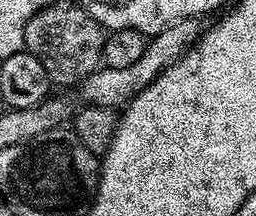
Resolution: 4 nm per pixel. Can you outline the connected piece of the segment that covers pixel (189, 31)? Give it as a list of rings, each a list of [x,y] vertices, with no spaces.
[[[181,18],[179,22],[174,22],[168,28],[161,30],[159,34],[153,35],[147,41],[140,60],[135,63],[124,68],[110,68],[103,65],[101,68],[93,70],[80,83],[83,98],[81,101],[105,110],[125,107],[126,103],[130,102],[144,88],[148,88],[148,84],[152,84],[152,80],[156,80],[158,74],[168,69],[185,50],[190,49],[198,41],[200,37],[200,25],[198,26],[198,24],[200,24],[198,18]]]

